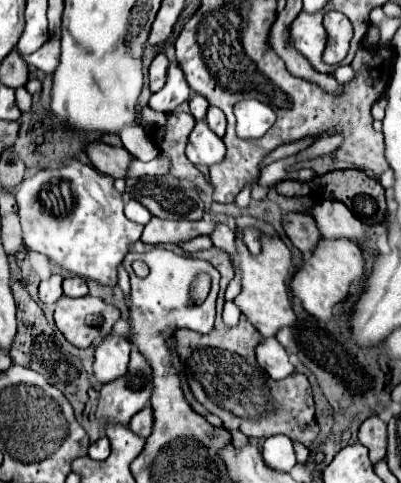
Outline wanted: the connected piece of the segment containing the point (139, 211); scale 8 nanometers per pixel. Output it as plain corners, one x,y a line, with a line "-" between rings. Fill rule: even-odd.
129,199
129,201
125,203
125,217
131,219
131,221
135,221
135,223
147,225
149,219
151,219
151,213
149,213
149,209
145,209
143,205
139,205
137,201

